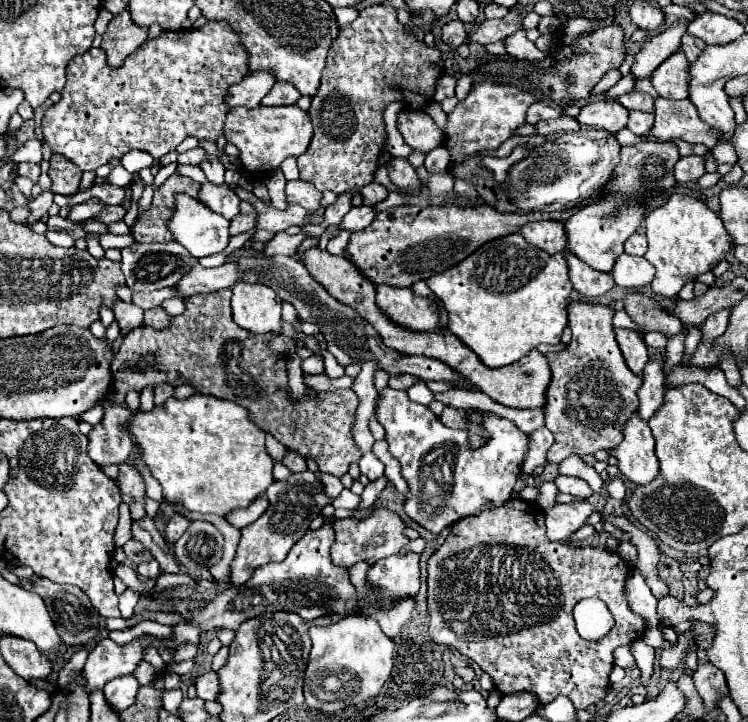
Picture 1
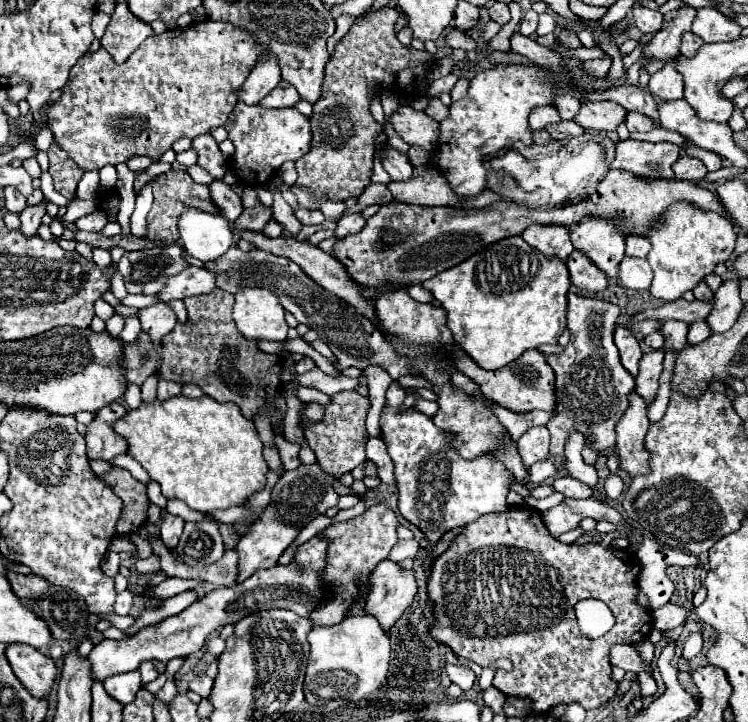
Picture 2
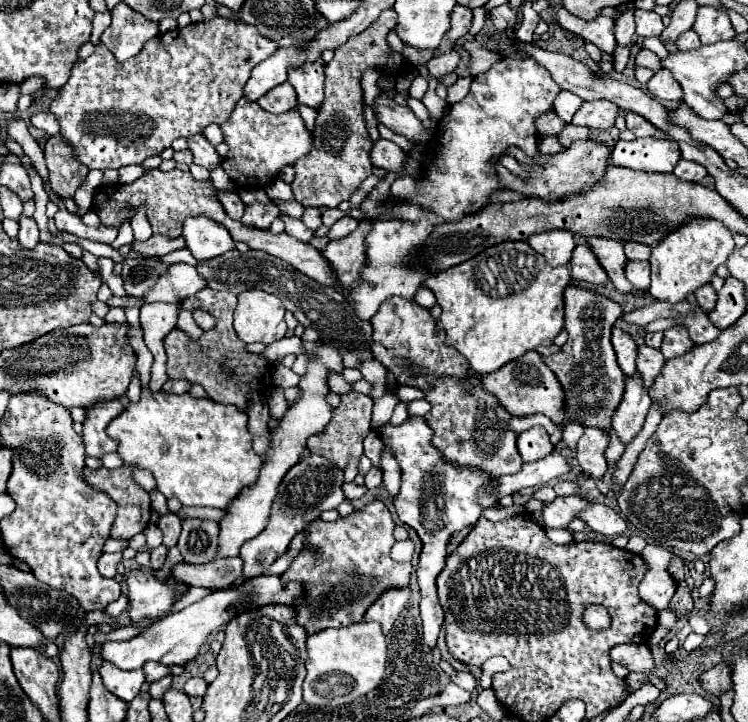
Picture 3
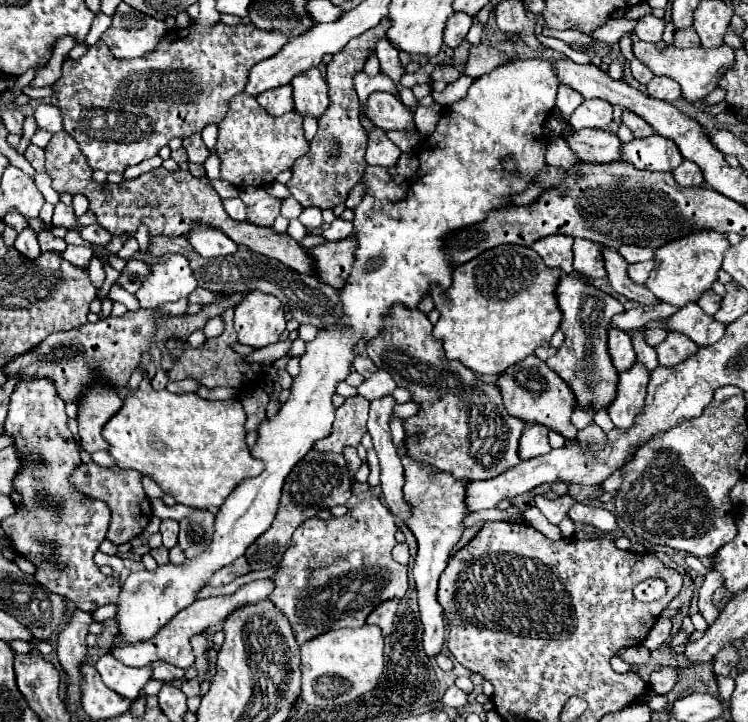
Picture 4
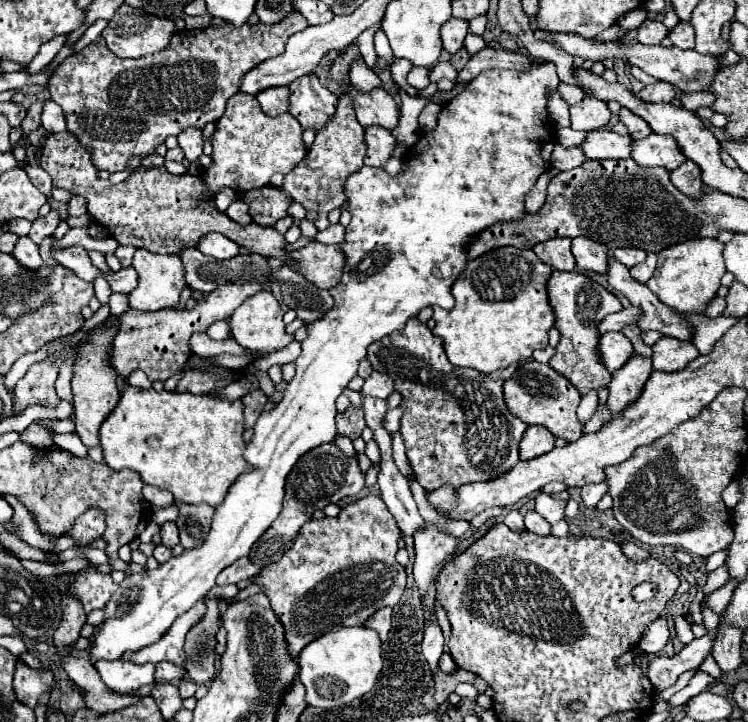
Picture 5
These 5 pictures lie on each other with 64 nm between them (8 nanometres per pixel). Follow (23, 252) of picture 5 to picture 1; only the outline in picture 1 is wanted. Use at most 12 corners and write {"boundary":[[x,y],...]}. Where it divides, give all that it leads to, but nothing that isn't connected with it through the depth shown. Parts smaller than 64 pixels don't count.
{"boundary":[[42,192],[28,204],[30,216],[24,222],[32,226],[52,206],[52,192]]}

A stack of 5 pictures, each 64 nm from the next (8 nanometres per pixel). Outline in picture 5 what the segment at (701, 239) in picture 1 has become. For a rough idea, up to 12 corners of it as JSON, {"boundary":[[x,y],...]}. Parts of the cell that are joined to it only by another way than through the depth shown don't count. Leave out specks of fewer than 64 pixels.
{"boundary":[[700,238],[658,252],[648,288],[704,314],[726,272],[724,244]]}

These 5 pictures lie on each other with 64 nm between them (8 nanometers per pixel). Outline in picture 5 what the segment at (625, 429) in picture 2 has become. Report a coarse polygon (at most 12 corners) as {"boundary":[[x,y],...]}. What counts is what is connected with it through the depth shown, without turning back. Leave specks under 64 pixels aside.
{"boundary":[[650,358],[632,360],[612,374],[608,406],[620,414],[652,374]]}

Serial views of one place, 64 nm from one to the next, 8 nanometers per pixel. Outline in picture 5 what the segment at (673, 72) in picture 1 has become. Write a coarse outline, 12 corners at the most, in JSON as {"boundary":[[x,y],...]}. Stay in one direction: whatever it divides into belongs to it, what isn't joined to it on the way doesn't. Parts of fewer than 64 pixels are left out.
{"boundary":[[668,82],[644,86],[636,96],[644,102],[672,102],[676,90]]}

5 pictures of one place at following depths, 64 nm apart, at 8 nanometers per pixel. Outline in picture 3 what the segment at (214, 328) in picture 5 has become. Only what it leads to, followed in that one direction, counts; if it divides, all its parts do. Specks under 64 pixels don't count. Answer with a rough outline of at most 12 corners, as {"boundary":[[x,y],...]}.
{"boundary":[[201,309],[192,313],[195,322],[203,331],[215,327],[215,320]]}

